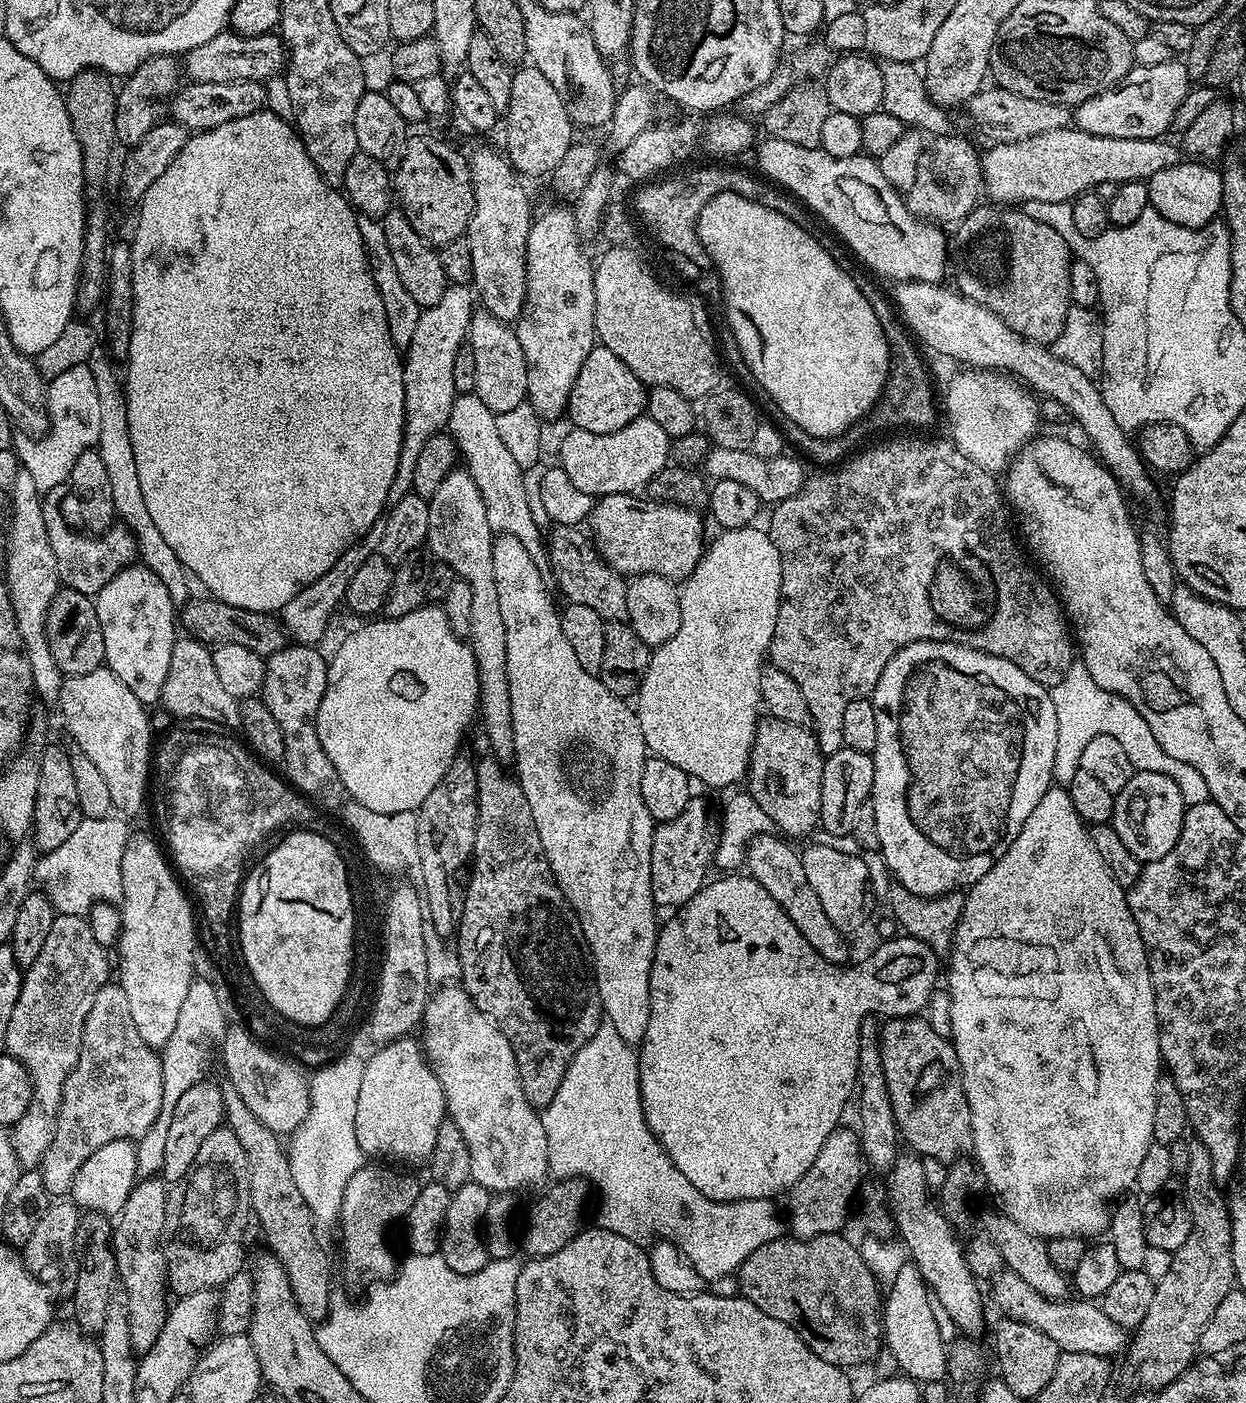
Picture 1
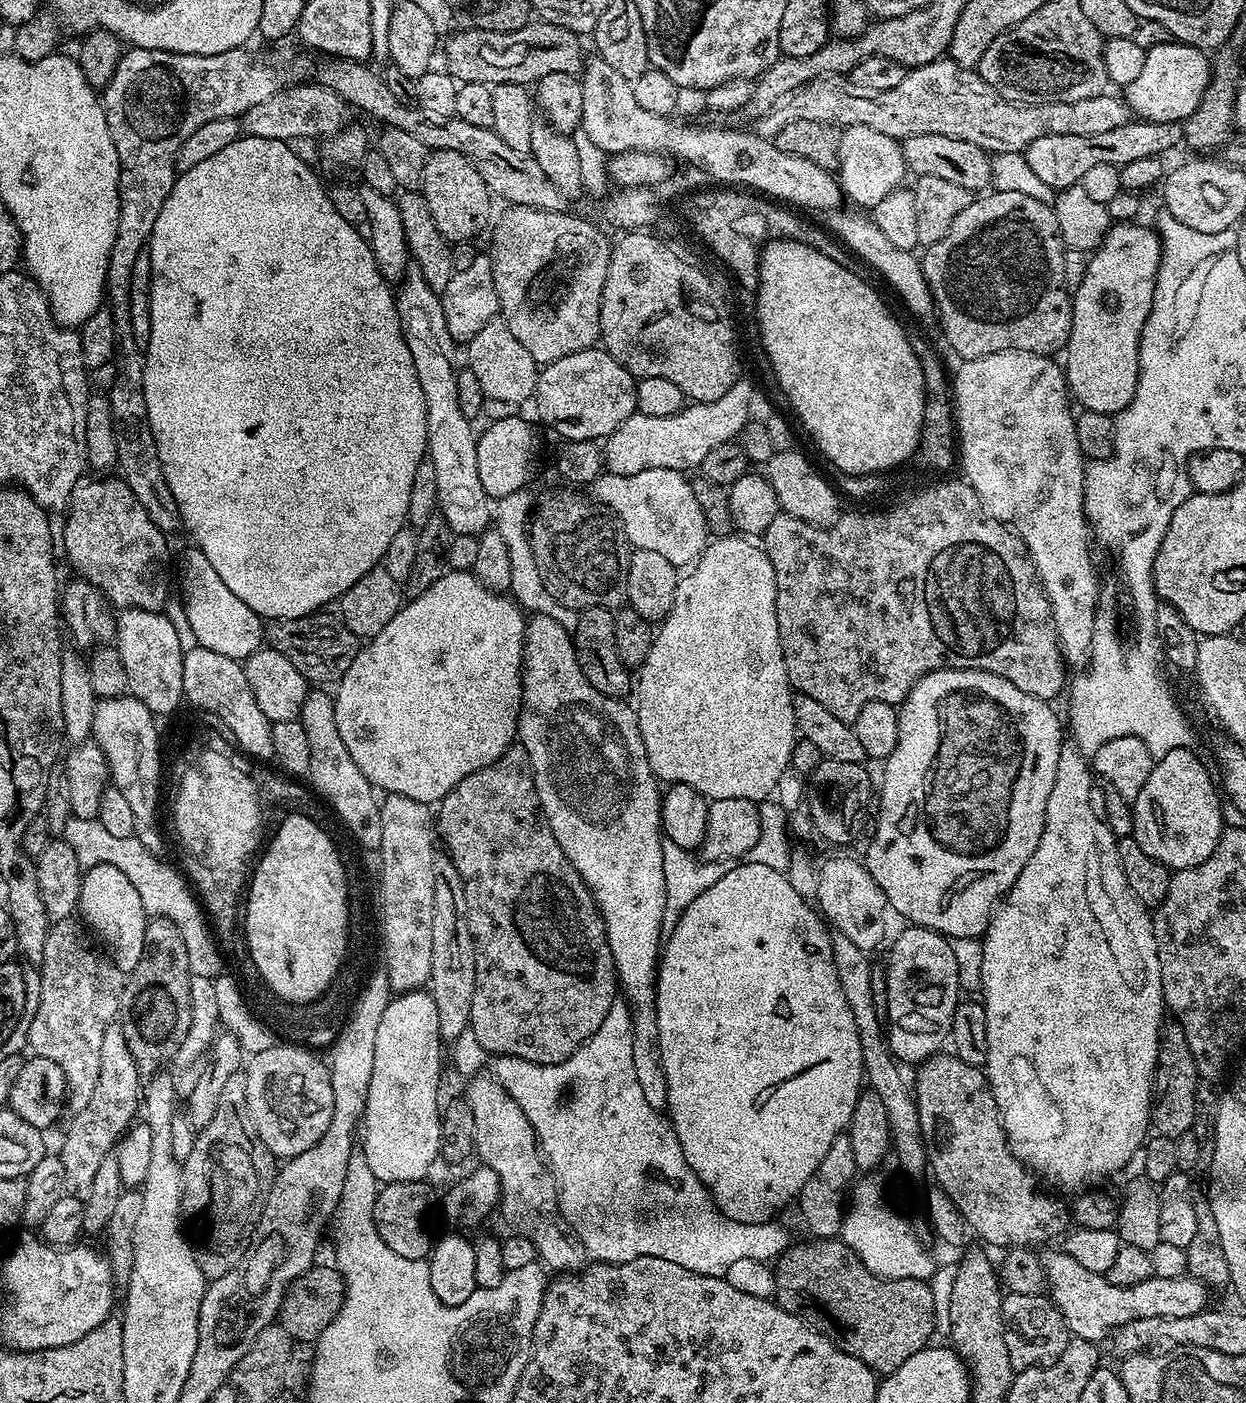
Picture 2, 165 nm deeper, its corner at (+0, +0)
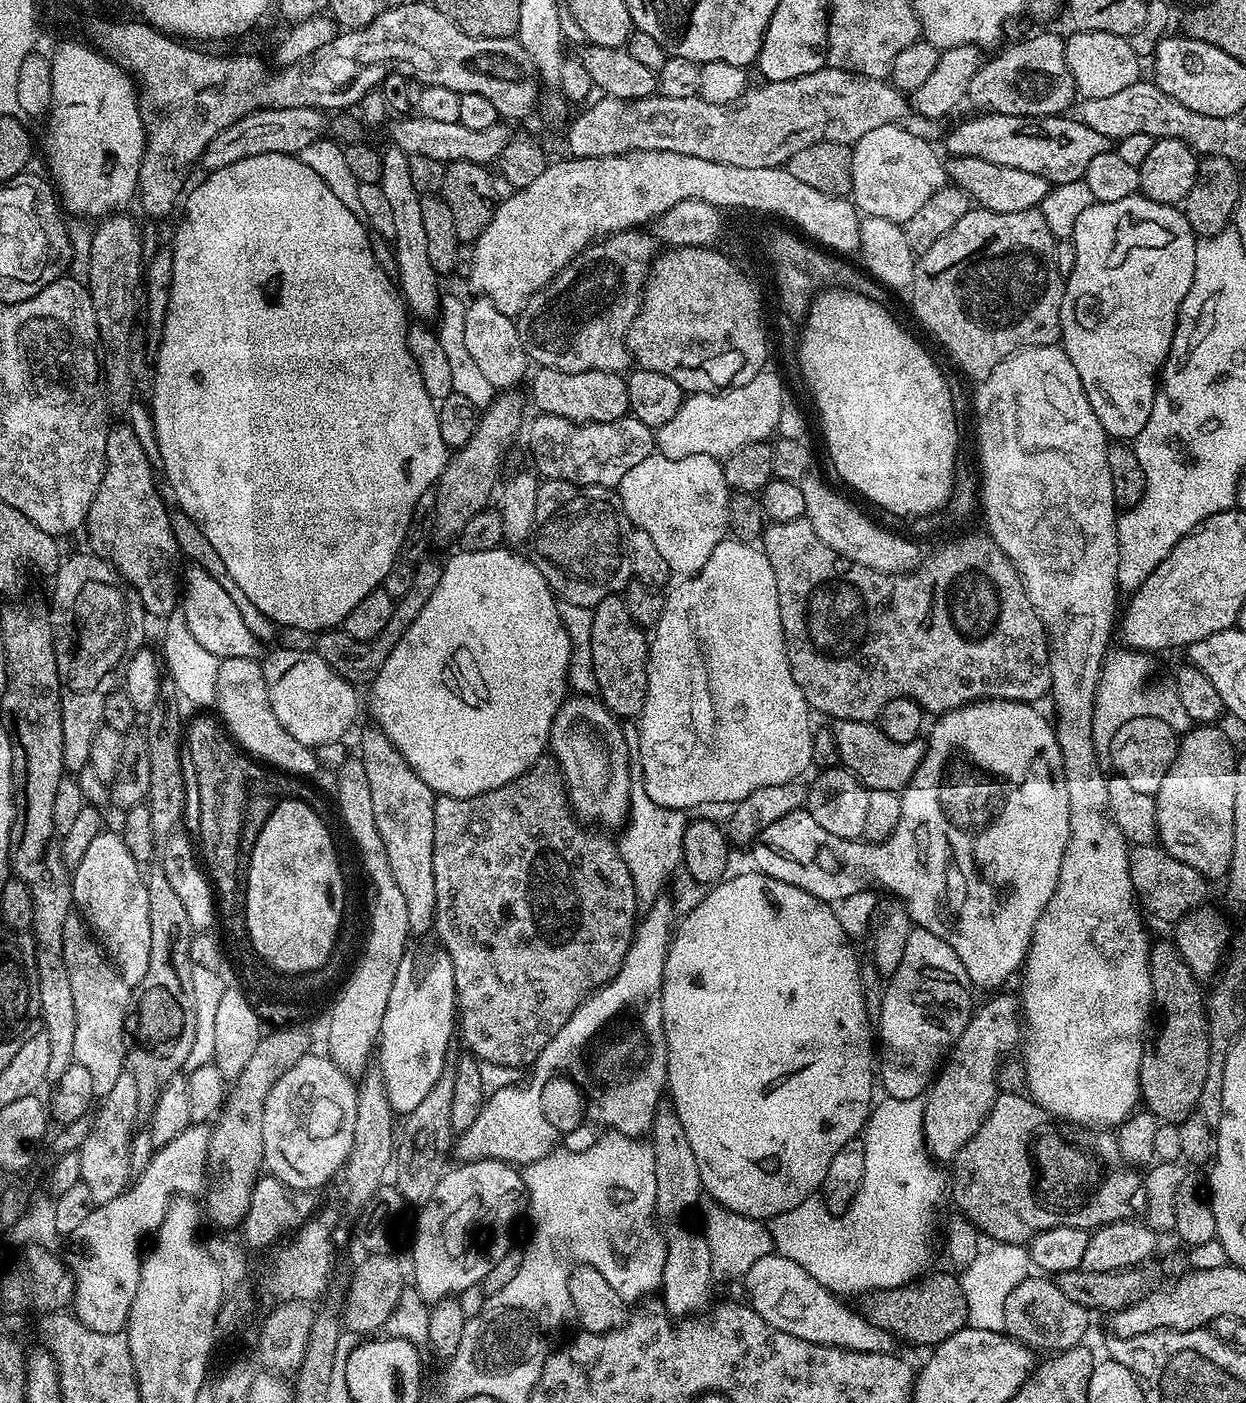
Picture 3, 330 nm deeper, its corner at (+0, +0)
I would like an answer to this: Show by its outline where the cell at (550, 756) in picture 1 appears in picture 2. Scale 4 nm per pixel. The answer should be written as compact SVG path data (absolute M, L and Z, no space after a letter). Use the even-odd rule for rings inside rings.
M535 614L527 617L524 626L524 667L522 669L522 687L520 690L520 717L516 720L518 744L530 758L530 766L534 774L534 786L538 794L540 811L544 814L544 820L550 826L558 846L562 846L566 858L574 866L574 870L578 870L578 874L584 879L589 890L592 891L596 905L600 907L600 916L604 919L604 929L610 946L610 954L614 958L618 988L623 999L627 1000L631 1005L632 1029L634 1030L634 1044L632 1046L634 1050L634 1075L638 1077L642 1095L646 1097L646 1102L650 1102L650 1106L654 1106L658 1110L664 1110L668 1107L668 1087L666 1086L666 1070L662 1070L662 1062L660 1061L660 1039L658 1038L658 1018L656 1017L656 973L662 951L660 927L662 926L664 907L666 906L666 882L662 874L662 846L664 840L660 831L662 788L656 777L652 775L650 758L646 758L646 746L642 742L642 734L636 721L636 713L629 705L627 708L624 703L623 699L607 696L598 690L594 690L594 686L590 686L590 682L586 682L586 674L582 674L582 666L578 666L576 647L569 629L564 628L560 622L554 622L554 618L546 618Z

